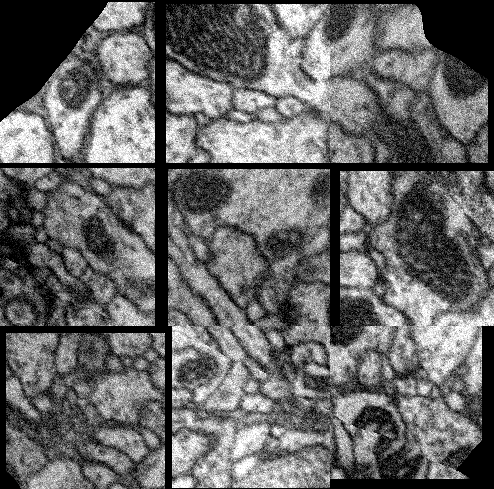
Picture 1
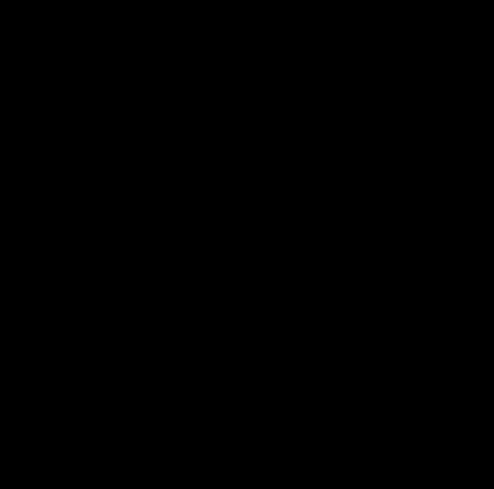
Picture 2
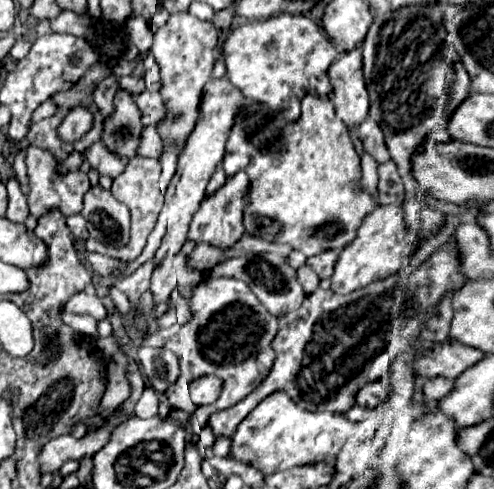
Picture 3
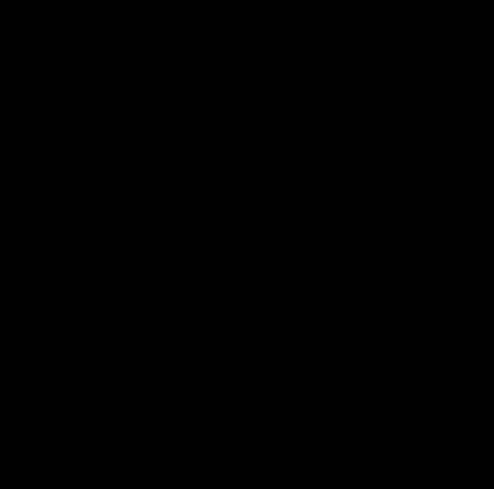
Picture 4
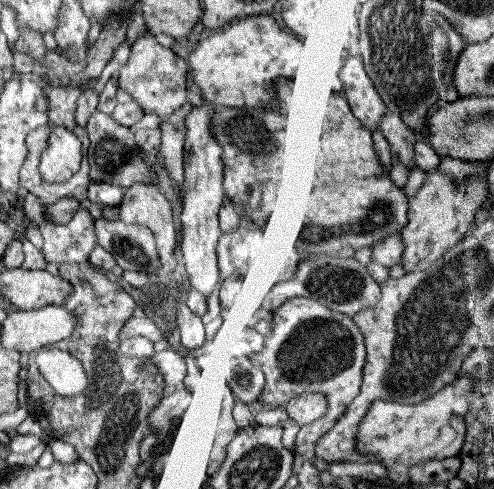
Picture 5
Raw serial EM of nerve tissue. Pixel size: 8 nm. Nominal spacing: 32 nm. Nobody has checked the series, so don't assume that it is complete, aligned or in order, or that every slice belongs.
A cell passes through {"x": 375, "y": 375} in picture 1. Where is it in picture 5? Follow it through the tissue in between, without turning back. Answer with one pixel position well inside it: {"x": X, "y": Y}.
{"x": 303, "y": 408}

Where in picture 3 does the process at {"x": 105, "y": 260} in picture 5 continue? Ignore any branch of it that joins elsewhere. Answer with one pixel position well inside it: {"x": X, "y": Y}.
{"x": 74, "y": 223}

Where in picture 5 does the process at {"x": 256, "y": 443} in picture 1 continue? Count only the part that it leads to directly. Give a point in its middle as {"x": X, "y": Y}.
{"x": 136, "y": 327}

